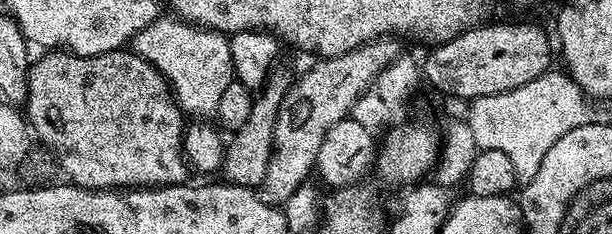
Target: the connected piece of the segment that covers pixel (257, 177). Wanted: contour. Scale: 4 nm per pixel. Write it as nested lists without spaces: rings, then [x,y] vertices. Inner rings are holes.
[[[275,67],[271,69],[261,89],[257,90],[252,112],[247,121],[229,134],[224,145],[222,155],[221,176],[231,185],[248,187],[257,190],[264,179],[264,171],[268,171],[268,159],[272,155],[274,146],[274,132],[276,131],[276,115],[284,103],[284,95],[288,95],[292,84],[292,76],[286,69]]]

